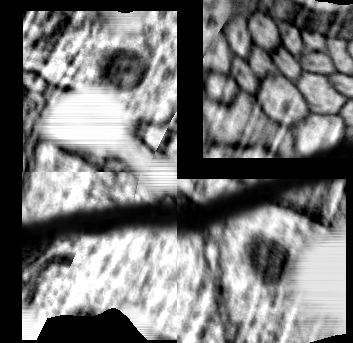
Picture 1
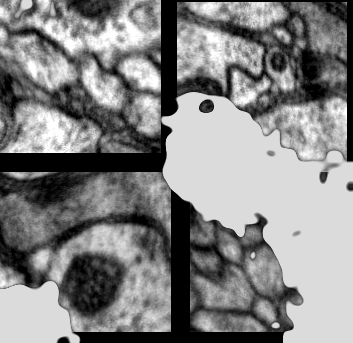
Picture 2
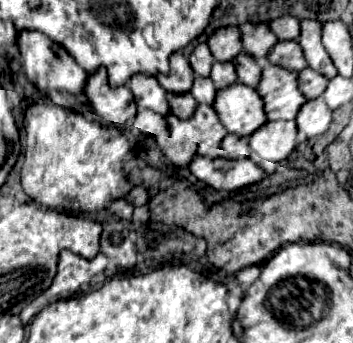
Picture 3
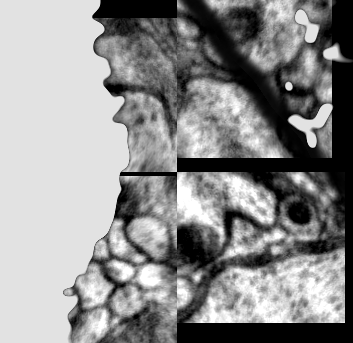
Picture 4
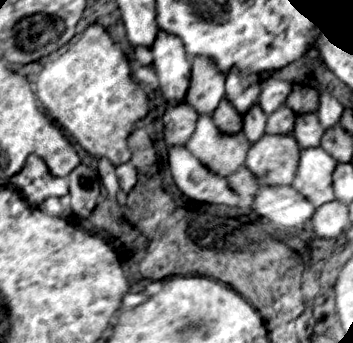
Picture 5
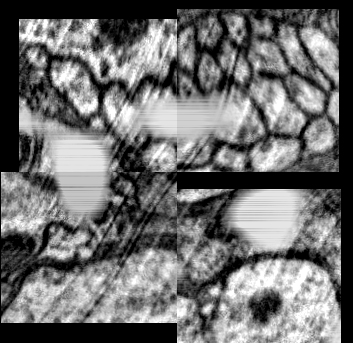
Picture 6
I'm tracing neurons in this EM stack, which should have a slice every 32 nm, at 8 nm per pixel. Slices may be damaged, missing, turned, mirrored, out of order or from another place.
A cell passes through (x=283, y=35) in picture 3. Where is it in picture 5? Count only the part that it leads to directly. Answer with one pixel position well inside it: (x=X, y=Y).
(x=351, y=122)

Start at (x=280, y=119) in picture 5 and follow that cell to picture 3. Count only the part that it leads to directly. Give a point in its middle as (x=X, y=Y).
(x=223, y=74)

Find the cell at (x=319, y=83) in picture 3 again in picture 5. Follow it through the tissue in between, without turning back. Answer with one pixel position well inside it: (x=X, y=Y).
(x=346, y=185)

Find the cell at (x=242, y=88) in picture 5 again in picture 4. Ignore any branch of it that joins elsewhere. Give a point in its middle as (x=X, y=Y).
(x=304, y=75)

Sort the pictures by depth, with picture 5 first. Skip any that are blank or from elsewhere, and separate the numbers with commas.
5, 6, 1, 4, 2, 3

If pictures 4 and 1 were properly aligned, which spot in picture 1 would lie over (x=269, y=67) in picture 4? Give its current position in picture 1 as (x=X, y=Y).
(x=164, y=117)

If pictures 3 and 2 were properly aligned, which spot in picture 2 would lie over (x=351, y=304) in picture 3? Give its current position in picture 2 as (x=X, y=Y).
(x=144, y=286)

